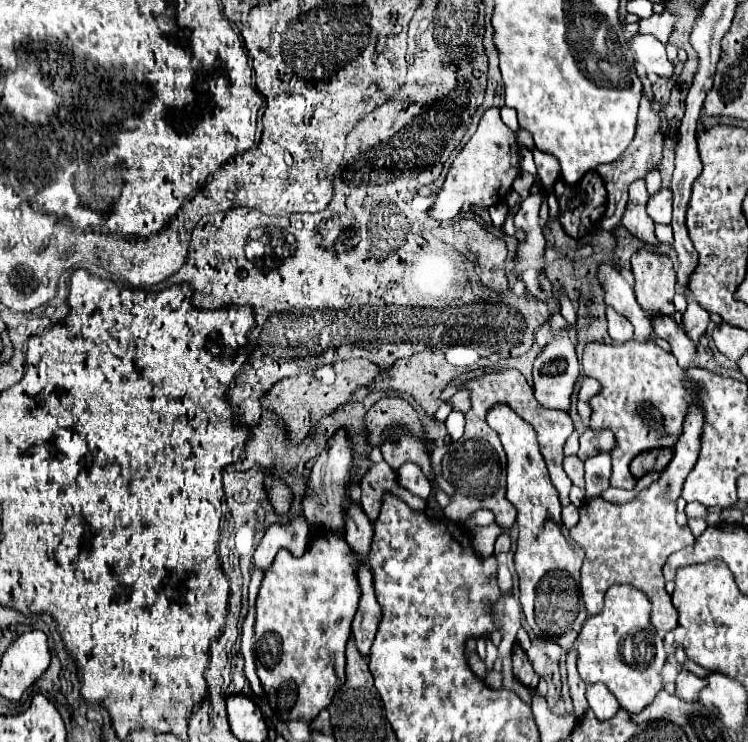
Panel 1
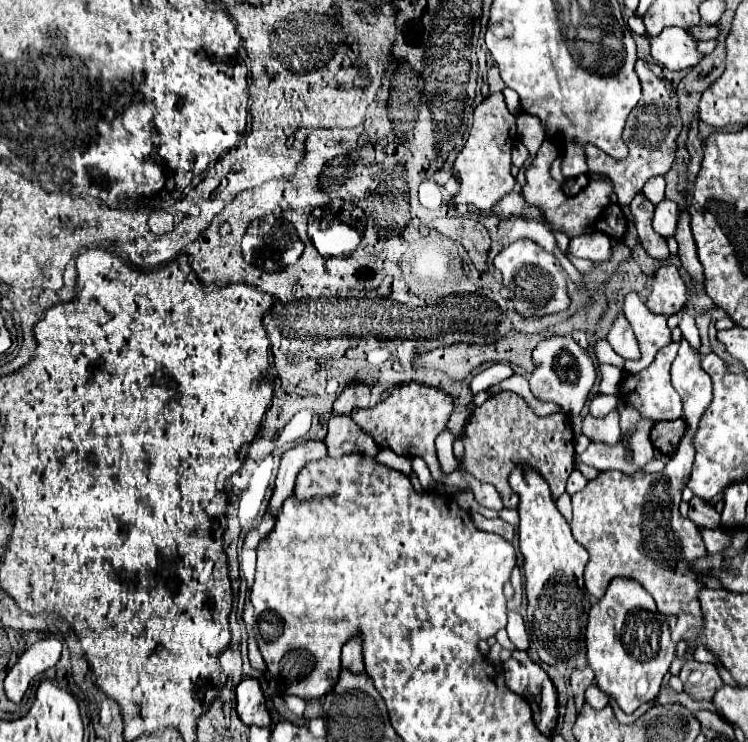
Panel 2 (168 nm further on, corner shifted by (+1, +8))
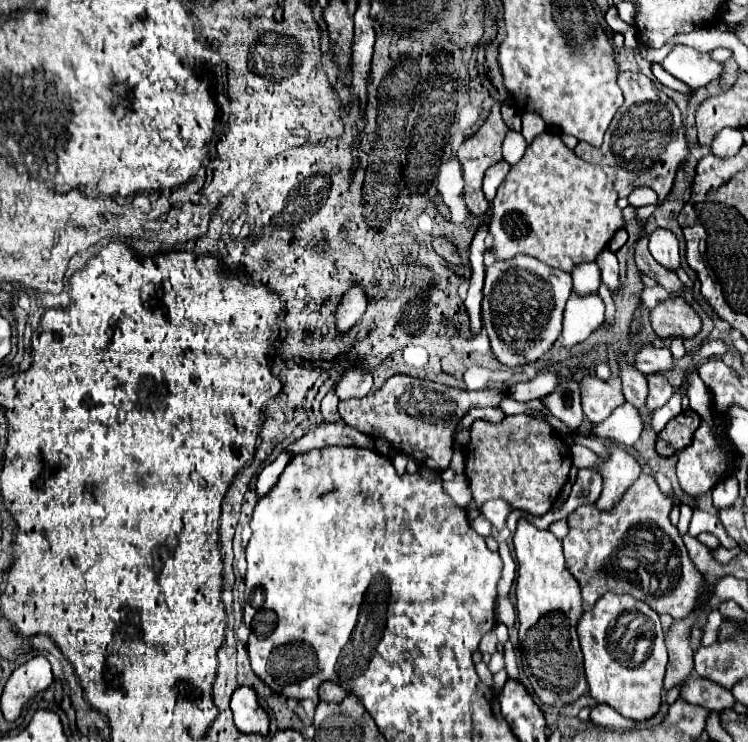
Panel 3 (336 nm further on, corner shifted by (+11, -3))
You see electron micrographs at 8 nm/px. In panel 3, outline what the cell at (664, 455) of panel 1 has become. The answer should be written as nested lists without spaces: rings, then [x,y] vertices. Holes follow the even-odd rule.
[[[684,410],[676,418],[672,418],[666,424],[666,428],[658,434],[658,442],[656,442],[658,454],[672,456],[684,450],[692,442],[692,436],[700,426],[700,422],[702,422],[700,414],[694,410]]]

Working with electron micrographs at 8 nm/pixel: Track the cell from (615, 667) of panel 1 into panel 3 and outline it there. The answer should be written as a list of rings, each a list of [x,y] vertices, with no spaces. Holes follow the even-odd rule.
[[[608,592],[584,612],[576,632],[584,654],[590,696],[600,704],[612,706],[624,718],[650,720],[662,706],[662,682],[668,664],[660,616],[634,596]]]

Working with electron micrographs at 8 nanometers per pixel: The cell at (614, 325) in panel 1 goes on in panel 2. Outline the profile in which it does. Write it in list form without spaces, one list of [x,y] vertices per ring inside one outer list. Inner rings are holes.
[[[622,313],[614,319],[612,329],[610,329],[606,339],[620,357],[624,357],[624,359],[638,359],[640,357],[638,343],[636,343],[636,337],[632,333],[632,327]]]

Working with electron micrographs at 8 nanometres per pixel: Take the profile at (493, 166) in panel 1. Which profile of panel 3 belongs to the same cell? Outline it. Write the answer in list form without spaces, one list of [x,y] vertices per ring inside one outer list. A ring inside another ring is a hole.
[[[496,104],[488,116],[488,120],[478,128],[476,134],[472,134],[458,150],[458,160],[462,164],[462,172],[464,172],[464,180],[466,180],[466,186],[464,186],[464,200],[468,204],[468,210],[474,214],[474,216],[482,216],[488,212],[490,204],[486,202],[484,194],[482,194],[482,178],[484,178],[484,172],[502,160],[502,142],[504,142],[504,136],[508,132],[508,126],[504,124],[502,116],[500,116],[500,106]]]

